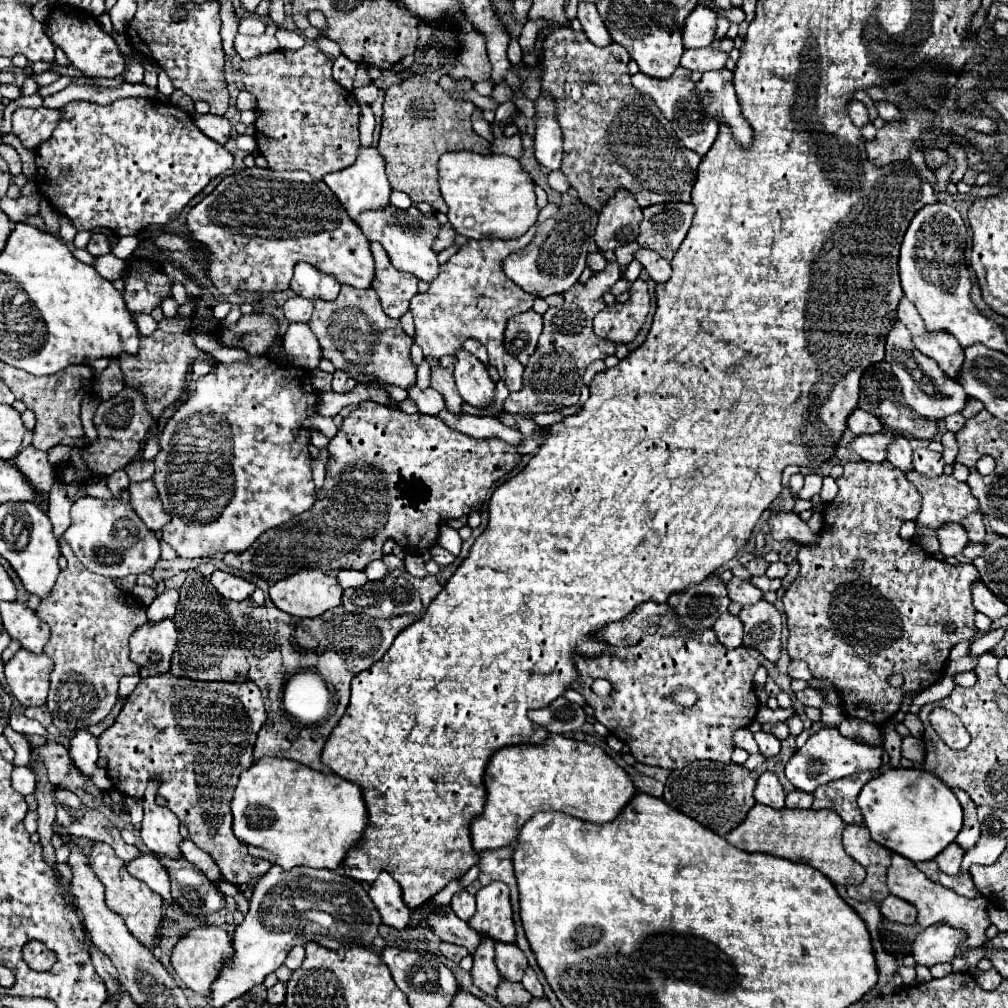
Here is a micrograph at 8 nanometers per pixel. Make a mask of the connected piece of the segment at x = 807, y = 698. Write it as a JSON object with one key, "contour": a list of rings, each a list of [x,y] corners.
{"contour":[[[802,689],[796,693],[796,699],[802,703],[802,705],[810,705],[810,707],[820,707],[824,705],[826,701],[822,699],[822,693],[814,691],[814,689]]]}

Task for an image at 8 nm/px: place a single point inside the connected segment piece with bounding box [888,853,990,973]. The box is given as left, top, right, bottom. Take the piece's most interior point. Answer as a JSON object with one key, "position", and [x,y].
{"position":[936,904]}

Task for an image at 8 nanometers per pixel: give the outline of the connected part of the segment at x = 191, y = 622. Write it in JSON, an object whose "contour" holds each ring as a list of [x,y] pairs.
{"contour":[[[190,571],[180,587],[180,605],[174,615],[178,631],[178,647],[172,655],[170,673],[196,681],[246,681],[248,661],[238,647],[234,623],[226,611],[226,599],[214,591],[208,577],[198,571]]]}

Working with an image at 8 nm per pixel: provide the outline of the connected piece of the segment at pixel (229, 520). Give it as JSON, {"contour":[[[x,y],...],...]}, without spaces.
{"contour":[[[250,357],[248,361],[234,361],[234,363],[218,363],[208,375],[200,377],[194,383],[192,393],[188,395],[188,399],[178,407],[178,411],[170,417],[170,421],[166,423],[166,427],[162,429],[162,433],[158,435],[158,445],[160,451],[154,457],[154,465],[156,465],[156,473],[152,477],[158,493],[160,493],[160,501],[164,511],[172,517],[172,521],[168,525],[162,527],[160,537],[162,541],[166,541],[176,553],[178,557],[214,557],[216,553],[242,553],[246,551],[264,531],[278,527],[282,523],[286,523],[288,519],[308,511],[314,501],[316,501],[316,491],[314,491],[314,481],[312,481],[312,467],[310,467],[310,435],[312,431],[318,429],[320,433],[324,433],[328,439],[332,439],[338,433],[338,427],[334,425],[332,417],[324,417],[318,413],[318,393],[312,385],[312,377],[308,371],[298,369],[298,367],[278,367],[276,363],[272,363],[268,357]]]}

